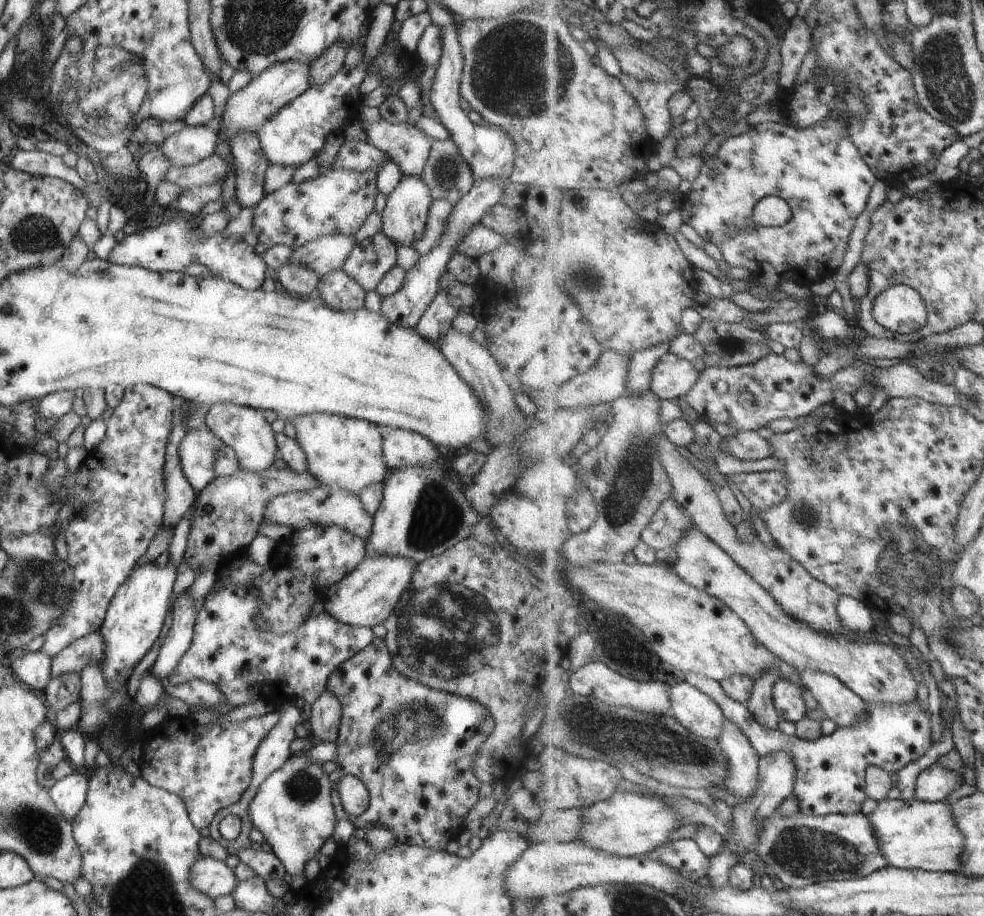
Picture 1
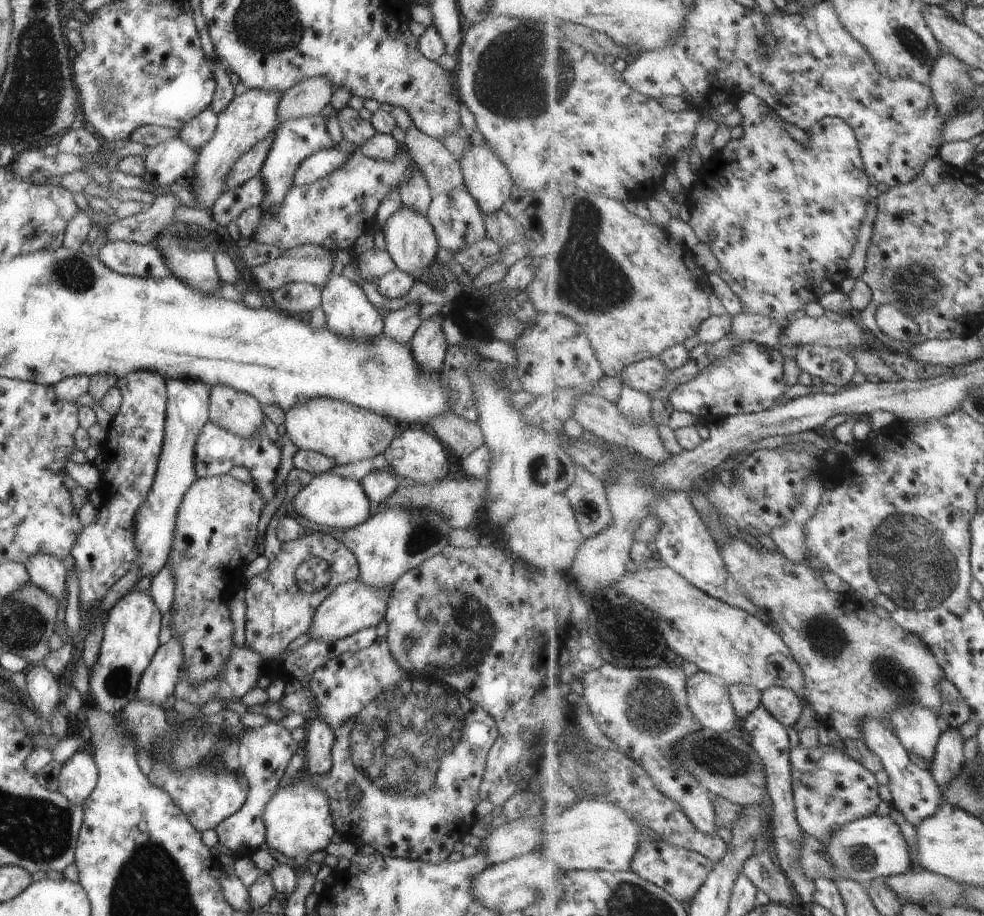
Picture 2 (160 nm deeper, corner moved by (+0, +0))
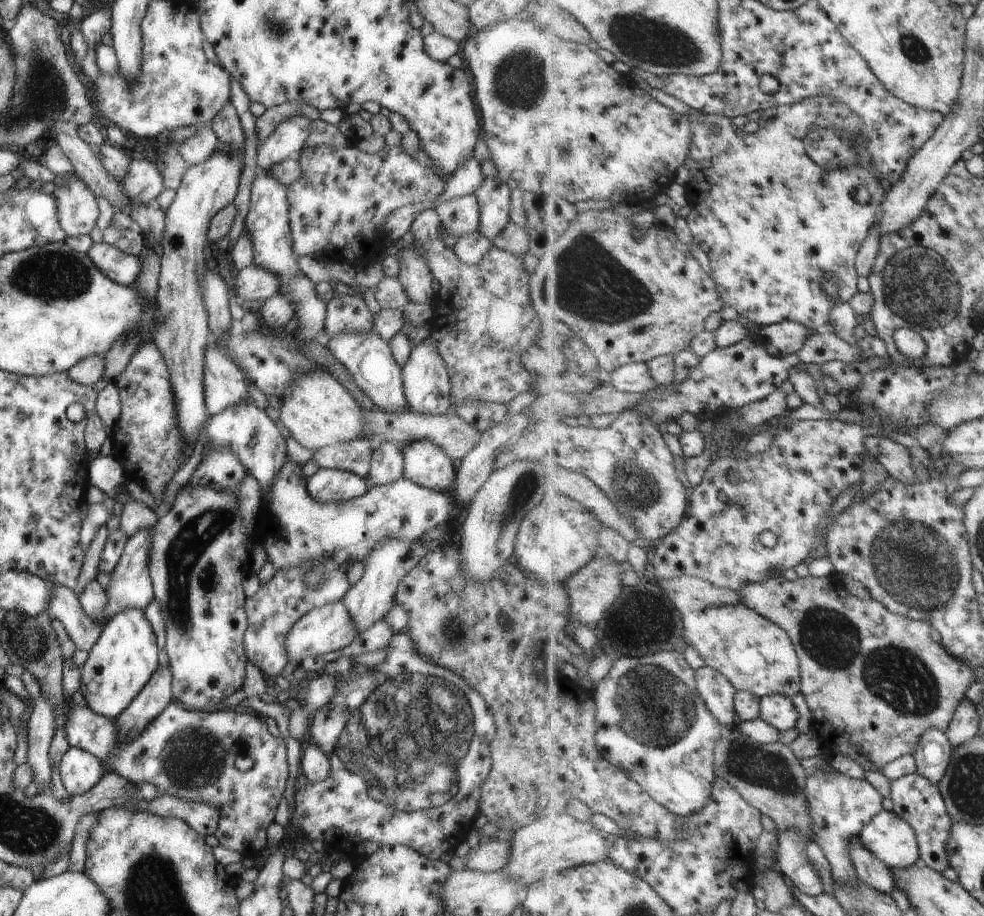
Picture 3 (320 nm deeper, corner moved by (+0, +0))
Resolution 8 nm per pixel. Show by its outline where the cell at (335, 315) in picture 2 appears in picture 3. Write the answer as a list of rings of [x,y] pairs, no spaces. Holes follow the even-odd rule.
[[[338,332],[330,338],[328,345],[333,358],[345,366],[354,383],[379,410],[386,413],[402,413],[406,410],[400,366],[393,360],[389,345],[377,333]]]

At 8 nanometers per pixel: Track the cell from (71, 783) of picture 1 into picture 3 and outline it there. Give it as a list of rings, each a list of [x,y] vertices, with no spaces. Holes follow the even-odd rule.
[[[69,747],[62,755],[58,771],[65,790],[71,796],[89,790],[103,775],[100,760],[77,747]]]

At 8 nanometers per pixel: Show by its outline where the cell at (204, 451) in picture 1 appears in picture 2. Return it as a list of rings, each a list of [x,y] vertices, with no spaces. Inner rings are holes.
[[[207,421],[198,432],[194,444],[193,468],[196,478],[225,474],[232,466],[246,468],[261,500],[265,504],[268,503],[276,492],[273,479],[279,466],[279,456],[281,456],[281,448],[269,438],[263,429],[252,432],[251,436],[240,437],[238,434]]]

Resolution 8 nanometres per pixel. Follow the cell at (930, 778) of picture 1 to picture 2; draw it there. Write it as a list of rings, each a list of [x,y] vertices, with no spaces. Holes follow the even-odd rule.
[[[951,726],[942,731],[934,761],[929,770],[943,794],[947,785],[960,773],[961,767],[965,764],[965,752],[963,752],[965,739],[959,729]]]

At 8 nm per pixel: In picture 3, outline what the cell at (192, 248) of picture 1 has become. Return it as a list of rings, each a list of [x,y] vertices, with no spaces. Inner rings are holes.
[[[103,242],[93,243],[86,253],[104,277],[118,285],[131,286],[136,274],[140,273],[138,256],[126,255]]]

